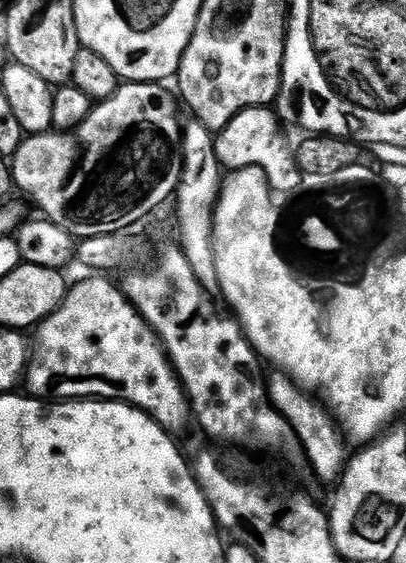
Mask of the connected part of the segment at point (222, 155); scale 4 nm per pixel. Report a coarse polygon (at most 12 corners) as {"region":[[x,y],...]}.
{"region":[[270,106],[237,113],[214,142],[221,168],[294,173]]}

